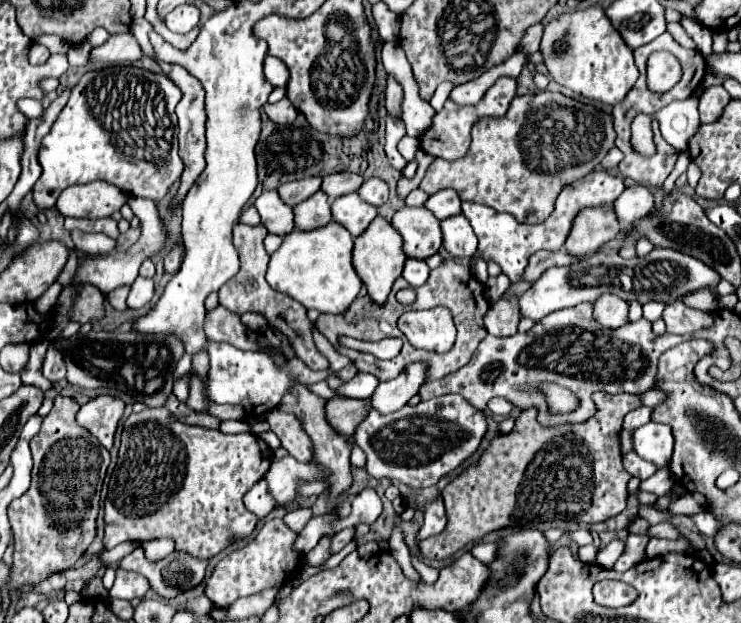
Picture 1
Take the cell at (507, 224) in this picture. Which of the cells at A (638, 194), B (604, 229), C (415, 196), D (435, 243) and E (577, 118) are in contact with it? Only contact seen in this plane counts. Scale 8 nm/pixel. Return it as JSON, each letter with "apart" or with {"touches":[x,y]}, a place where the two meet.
{"A":{"touches":[620,194]},"B":{"touches":[576,216]},"C":"apart","D":"apart","E":{"touches":[524,222]}}

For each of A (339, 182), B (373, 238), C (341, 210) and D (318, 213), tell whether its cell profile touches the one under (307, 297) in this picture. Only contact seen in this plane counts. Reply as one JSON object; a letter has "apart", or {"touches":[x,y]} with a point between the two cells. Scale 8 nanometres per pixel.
{"A":"apart","B":{"touches":[352,263]},"C":{"touches":[344,227]},"D":{"touches":[313,228]}}

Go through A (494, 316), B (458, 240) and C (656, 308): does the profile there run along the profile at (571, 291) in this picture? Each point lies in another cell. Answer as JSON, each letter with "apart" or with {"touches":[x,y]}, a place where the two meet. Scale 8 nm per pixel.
{"A":{"touches":[518,307]},"B":"apart","C":{"touches":[654,300]}}

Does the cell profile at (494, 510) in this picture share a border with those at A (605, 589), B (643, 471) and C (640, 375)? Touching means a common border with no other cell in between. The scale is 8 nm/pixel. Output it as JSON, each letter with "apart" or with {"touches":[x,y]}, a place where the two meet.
{"A":"apart","B":{"touches":[625,467]},"C":{"touches":[581,421]}}

